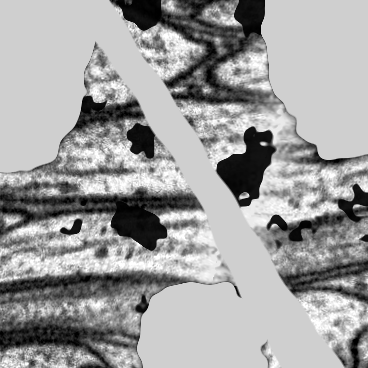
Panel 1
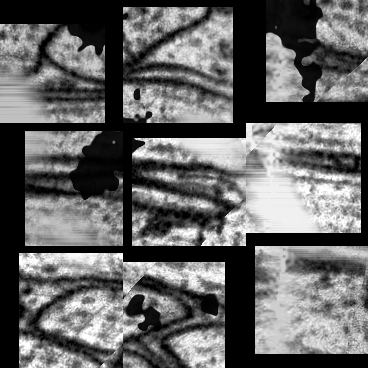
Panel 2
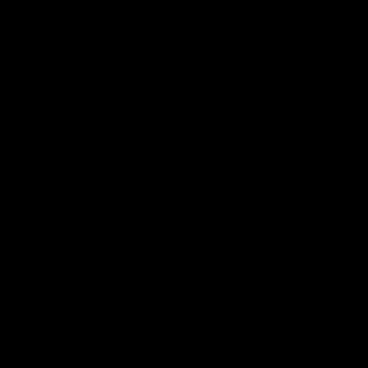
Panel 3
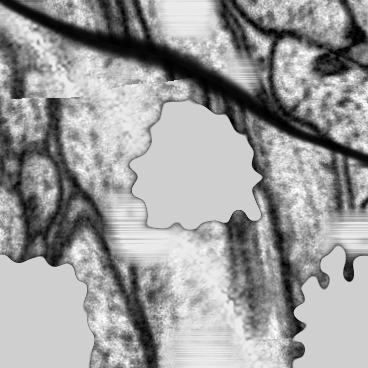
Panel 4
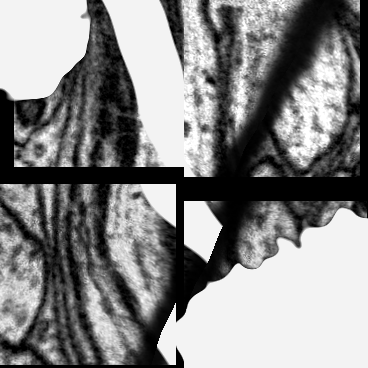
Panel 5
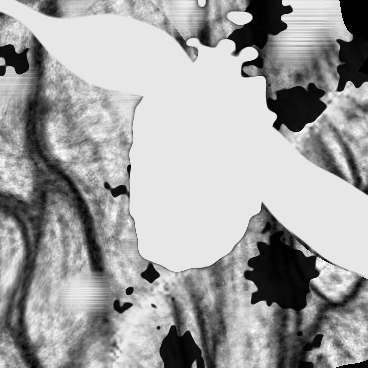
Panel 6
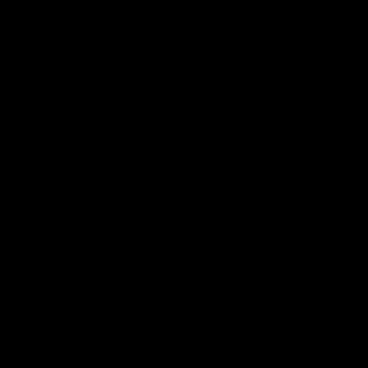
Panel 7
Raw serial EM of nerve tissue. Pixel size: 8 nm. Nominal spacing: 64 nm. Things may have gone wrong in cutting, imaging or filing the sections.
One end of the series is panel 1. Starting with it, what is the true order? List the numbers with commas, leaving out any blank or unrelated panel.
1, 5, 6, 2, 4

